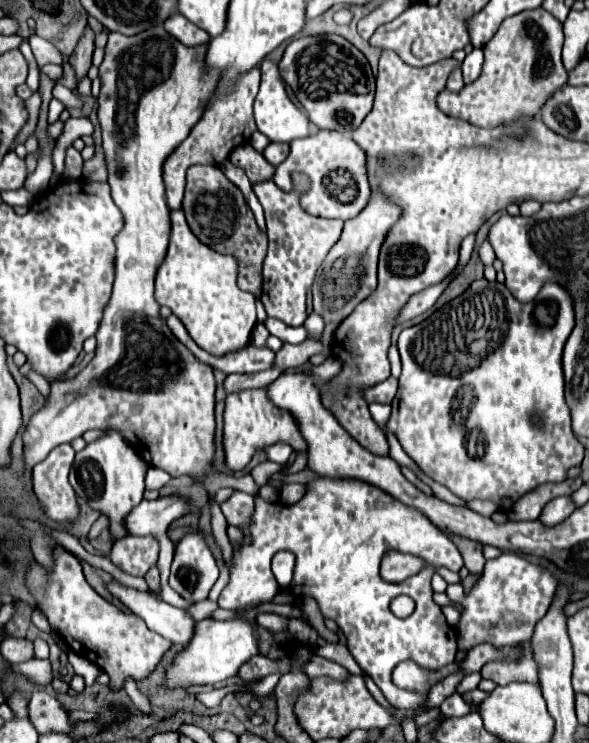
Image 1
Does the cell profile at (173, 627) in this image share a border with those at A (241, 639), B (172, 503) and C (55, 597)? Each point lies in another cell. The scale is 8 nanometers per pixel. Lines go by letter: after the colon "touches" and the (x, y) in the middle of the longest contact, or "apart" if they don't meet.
A: touches (192, 635)
B: touches (169, 603)
C: touches (149, 628)

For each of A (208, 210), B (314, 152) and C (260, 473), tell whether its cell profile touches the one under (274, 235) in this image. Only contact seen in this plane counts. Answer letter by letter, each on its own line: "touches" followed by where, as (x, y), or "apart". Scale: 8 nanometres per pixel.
A: touches (263, 262)
B: touches (303, 193)
C: apart

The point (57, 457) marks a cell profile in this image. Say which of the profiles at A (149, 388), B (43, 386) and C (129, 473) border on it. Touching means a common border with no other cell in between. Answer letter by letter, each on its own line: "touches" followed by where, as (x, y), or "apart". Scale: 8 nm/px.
A: touches (46, 457)
B: apart
C: touches (68, 476)

